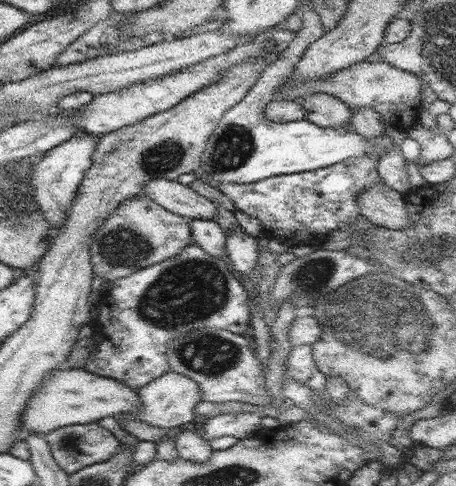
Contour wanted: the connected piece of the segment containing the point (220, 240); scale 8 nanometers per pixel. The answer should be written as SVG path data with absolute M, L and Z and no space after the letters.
M192 219L189 220L191 236L194 245L202 248L210 256L225 258L227 255L227 236L220 224L214 219Z

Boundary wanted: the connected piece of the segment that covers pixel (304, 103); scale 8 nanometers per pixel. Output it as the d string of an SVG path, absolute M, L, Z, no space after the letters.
M313 93L300 100L305 119L321 128L348 127L354 112L338 98L326 93Z

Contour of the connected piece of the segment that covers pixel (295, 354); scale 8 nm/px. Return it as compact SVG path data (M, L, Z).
M302 344L302 346L292 347L286 361L286 375L293 380L306 384L313 392L324 393L327 391L326 378L312 356L312 346Z

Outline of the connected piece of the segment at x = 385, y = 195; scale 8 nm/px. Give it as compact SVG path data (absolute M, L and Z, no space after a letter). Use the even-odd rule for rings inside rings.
M384 182L366 188L358 196L356 207L360 214L377 226L392 230L412 228L412 217L408 213L403 195L398 190L392 190Z

